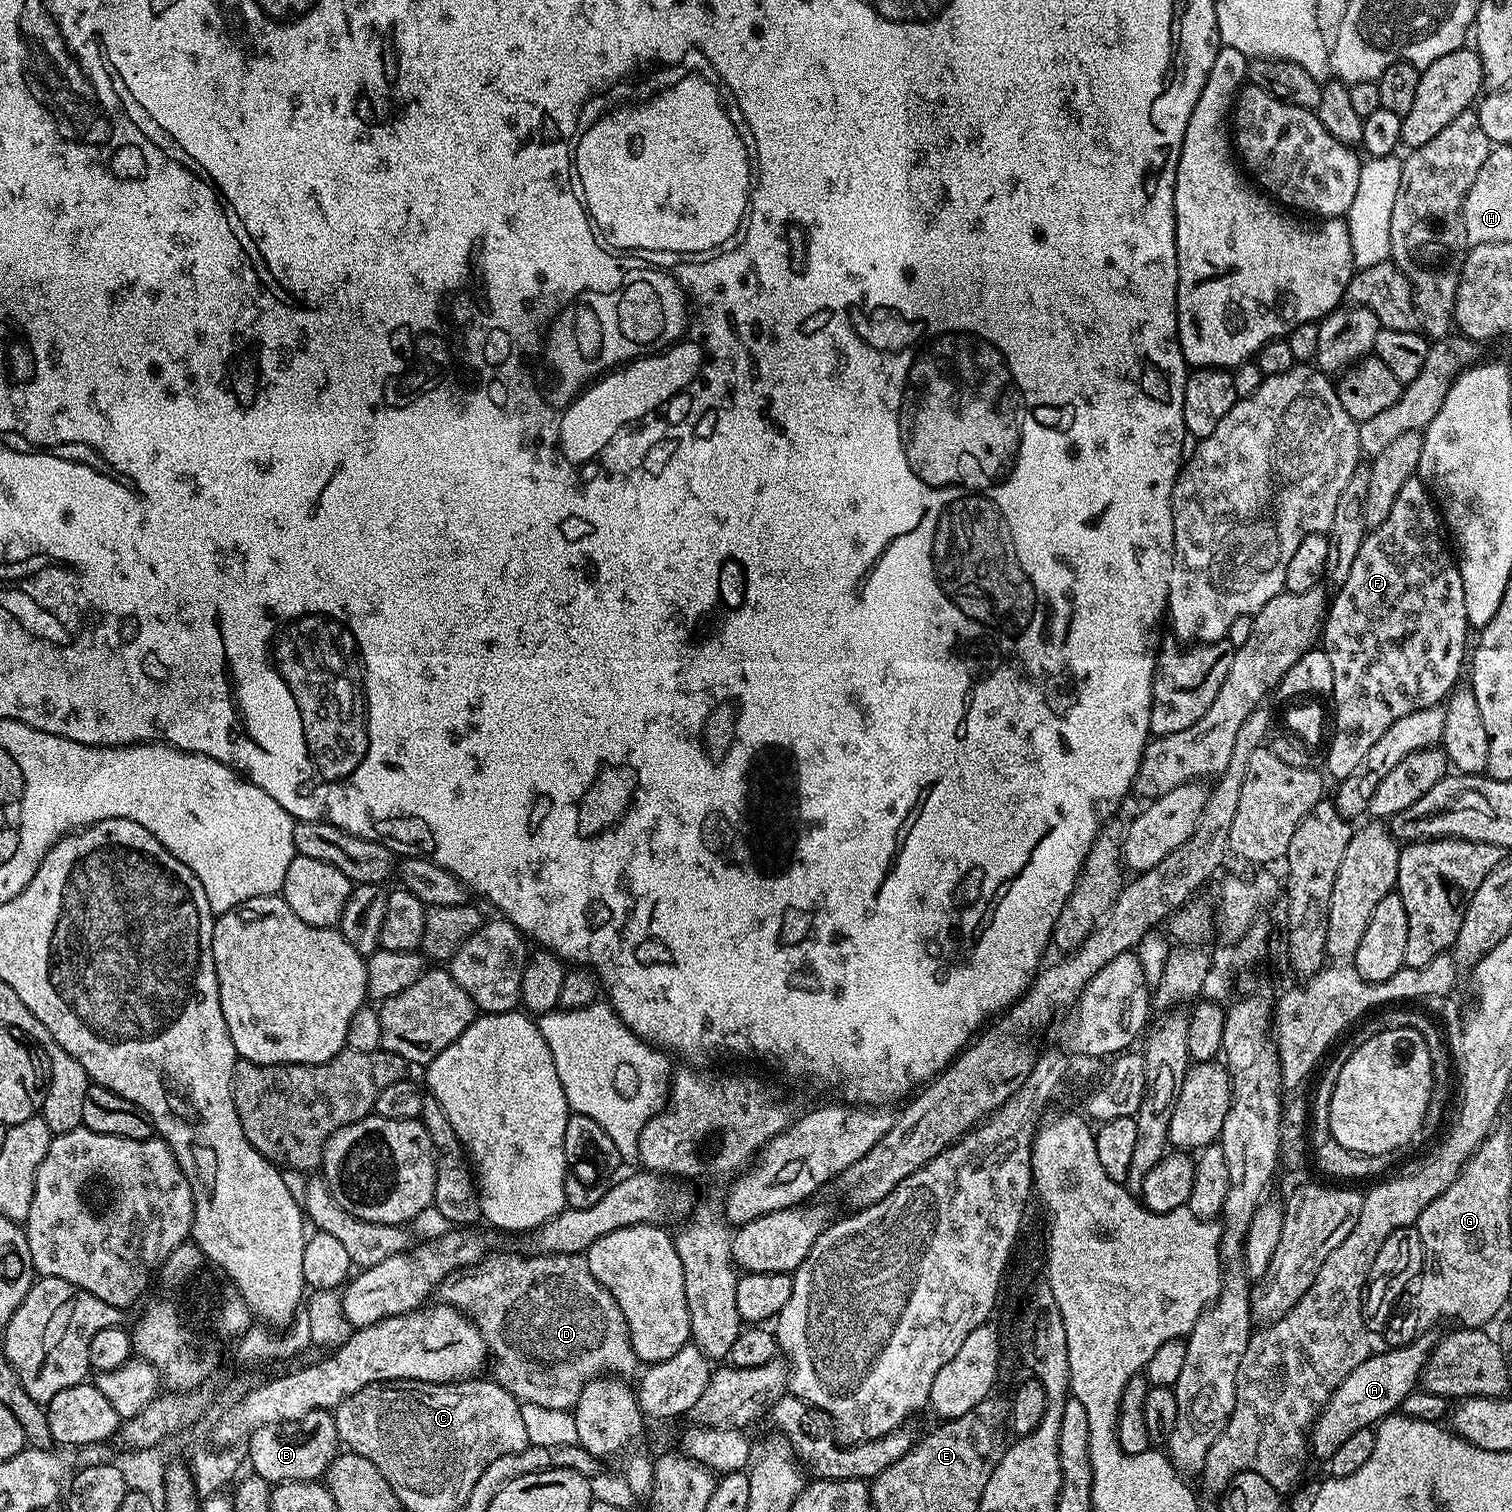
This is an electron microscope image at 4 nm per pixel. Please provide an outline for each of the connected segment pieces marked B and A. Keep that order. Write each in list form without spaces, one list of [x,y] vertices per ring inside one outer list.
[[[322,1408],[306,1414],[298,1426],[257,1428],[247,1440],[246,1460],[247,1463],[248,1460],[252,1463],[251,1471],[266,1478],[273,1486],[283,1484],[285,1480],[319,1481],[327,1473],[330,1462],[337,1456],[341,1447],[336,1417],[331,1411]]]
[[[1425,1334],[1401,1348],[1388,1348],[1384,1352],[1369,1354],[1366,1362],[1358,1366],[1338,1387],[1324,1407],[1316,1414],[1310,1429],[1310,1452],[1326,1462],[1350,1434],[1363,1428],[1372,1428],[1385,1416],[1393,1415],[1410,1393],[1417,1391],[1424,1374],[1424,1364],[1432,1352],[1433,1337]]]

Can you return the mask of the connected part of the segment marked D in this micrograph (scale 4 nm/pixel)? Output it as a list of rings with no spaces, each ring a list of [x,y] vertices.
[[[489,1251],[480,1263],[473,1264],[472,1267],[465,1268],[463,1271],[457,1270],[453,1272],[447,1280],[442,1281],[438,1286],[438,1296],[440,1292],[439,1299],[443,1303],[449,1304],[452,1308],[458,1308],[461,1312],[467,1314],[472,1323],[479,1328],[482,1338],[488,1347],[491,1379],[503,1386],[521,1404],[546,1406],[550,1410],[572,1410],[575,1409],[584,1387],[591,1380],[596,1379],[597,1376],[611,1374],[617,1378],[632,1378],[632,1375],[635,1377],[637,1375],[636,1367],[638,1367],[638,1361],[634,1354],[634,1346],[630,1342],[626,1320],[622,1314],[622,1310],[618,1306],[618,1302],[614,1302],[612,1295],[600,1286],[599,1282],[594,1278],[594,1274],[590,1274],[587,1255],[558,1254],[554,1252],[527,1255],[523,1256],[520,1252]]]

